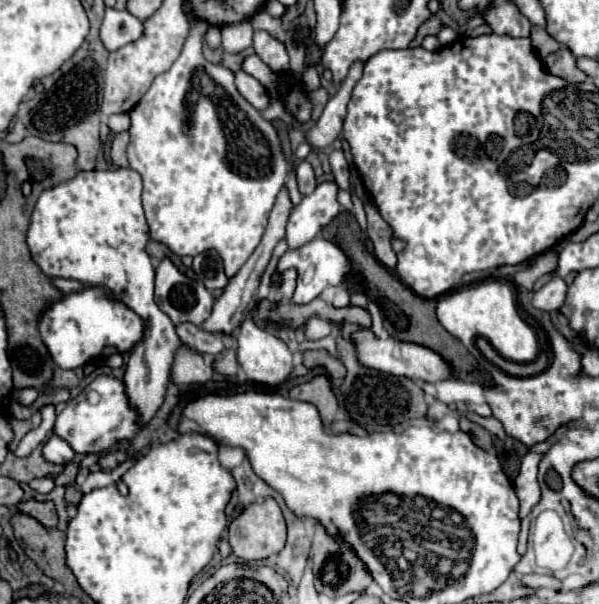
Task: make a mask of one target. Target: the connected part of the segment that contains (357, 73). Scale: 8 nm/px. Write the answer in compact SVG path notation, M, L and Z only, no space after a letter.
M356 62L346 80L340 84L338 88L338 94L330 98L330 102L326 104L320 120L316 122L316 126L310 130L308 134L308 142L314 146L314 148L326 148L330 146L340 130L342 130L342 122L344 122L344 116L346 116L346 106L348 106L348 100L350 100L350 94L352 94L352 88L356 84L356 80L360 80L362 76L362 62Z

